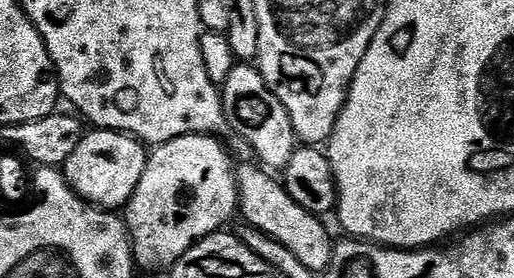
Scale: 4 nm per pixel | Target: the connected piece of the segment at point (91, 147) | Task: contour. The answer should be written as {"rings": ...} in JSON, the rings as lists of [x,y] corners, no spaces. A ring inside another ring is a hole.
{"rings":[[[98,129],[86,132],[79,147],[71,151],[71,159],[63,166],[65,181],[77,192],[82,201],[98,206],[106,211],[121,211],[128,205],[147,160],[147,149],[136,137],[127,133],[117,133],[114,129]]]}

